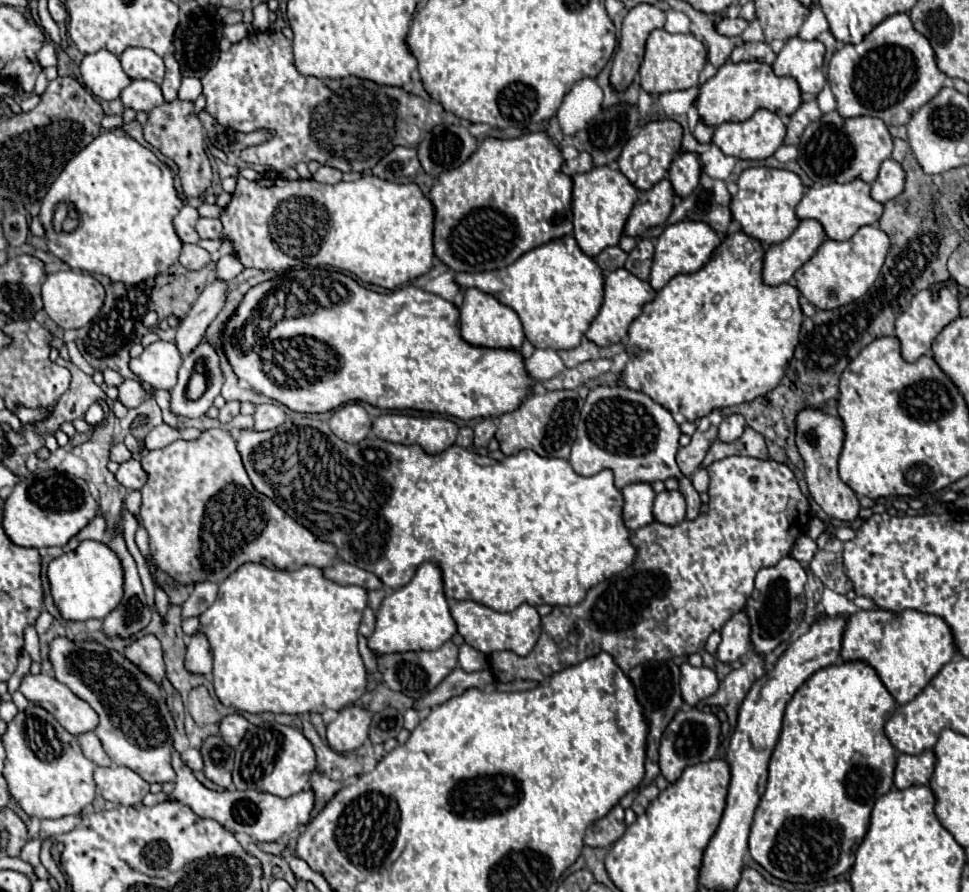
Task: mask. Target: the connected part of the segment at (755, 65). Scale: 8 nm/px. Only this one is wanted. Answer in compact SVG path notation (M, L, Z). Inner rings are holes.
M760 61L750 63L724 63L718 73L700 85L700 93L696 97L696 109L704 125L718 127L726 121L746 121L758 109L768 109L780 117L792 115L802 103L802 93L798 83L790 77L776 77L772 67Z

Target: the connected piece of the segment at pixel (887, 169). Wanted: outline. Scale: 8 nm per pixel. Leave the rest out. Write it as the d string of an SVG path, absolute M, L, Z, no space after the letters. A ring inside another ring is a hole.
M886 159L880 167L876 181L872 183L870 197L878 203L886 203L886 201L894 199L896 195L900 195L902 189L904 189L904 171L902 171L900 163Z

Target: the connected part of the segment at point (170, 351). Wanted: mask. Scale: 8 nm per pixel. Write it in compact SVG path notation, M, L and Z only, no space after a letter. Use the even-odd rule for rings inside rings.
M156 341L148 345L140 357L130 359L130 371L142 381L156 389L172 389L176 383L176 373L182 363L174 343Z

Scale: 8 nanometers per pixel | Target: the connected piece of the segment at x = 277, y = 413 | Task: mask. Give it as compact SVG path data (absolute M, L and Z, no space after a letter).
M258 405L254 413L254 431L270 431L284 423L286 415L276 405Z

